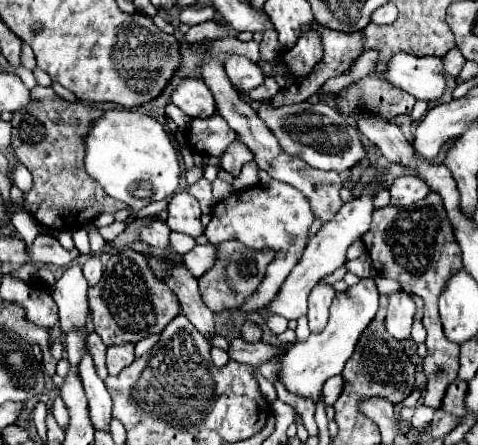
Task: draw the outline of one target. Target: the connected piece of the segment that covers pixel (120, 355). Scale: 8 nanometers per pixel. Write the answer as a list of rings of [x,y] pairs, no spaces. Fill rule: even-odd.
[[[134,344],[112,345],[106,351],[106,367],[110,375],[118,375],[124,367],[131,365],[135,359]]]

